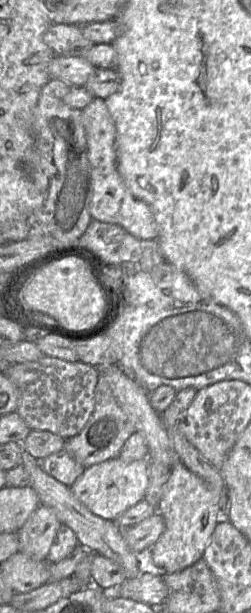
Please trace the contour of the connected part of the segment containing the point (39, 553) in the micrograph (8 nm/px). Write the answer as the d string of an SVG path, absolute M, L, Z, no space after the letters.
M41 503L16 532L19 540L19 552L36 561L47 560L49 549L60 524L56 513Z

